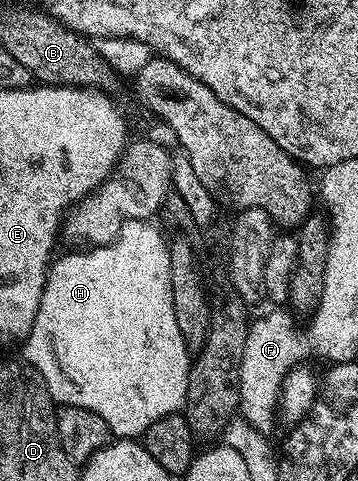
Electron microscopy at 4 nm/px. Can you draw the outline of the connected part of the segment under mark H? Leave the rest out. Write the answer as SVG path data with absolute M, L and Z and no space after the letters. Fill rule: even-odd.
M127 219L122 225L120 236L113 243L104 247L76 249L73 255L64 255L55 260L48 268L48 280L42 293L42 301L38 313L34 317L34 329L30 329L28 340L22 345L23 358L42 377L47 379L49 388L54 389L57 404L66 407L90 409L90 413L98 413L102 421L106 421L109 432L116 437L143 436L154 421L162 421L162 417L175 415L188 402L188 378L192 368L193 356L190 354L186 341L178 329L178 321L174 318L174 297L170 297L170 253L169 240L155 227L155 222L146 219Z

